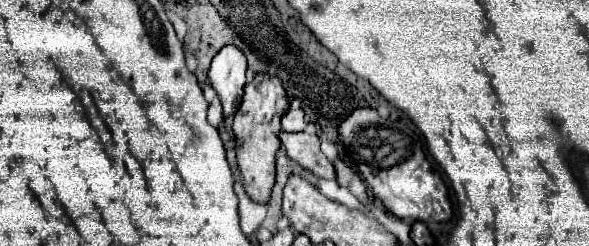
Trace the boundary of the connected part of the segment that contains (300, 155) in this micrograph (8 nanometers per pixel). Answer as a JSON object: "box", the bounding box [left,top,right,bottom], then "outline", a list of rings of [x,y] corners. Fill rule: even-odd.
{"box":[280,132,336,180],"outline":[[[282,132],[280,142],[282,142],[286,154],[292,160],[296,160],[302,168],[312,170],[320,178],[328,178],[328,180],[336,178],[336,170],[328,162],[328,158],[324,156],[324,152],[320,150],[320,140],[318,140],[316,134],[306,134],[306,132],[288,134],[288,132]]]}

